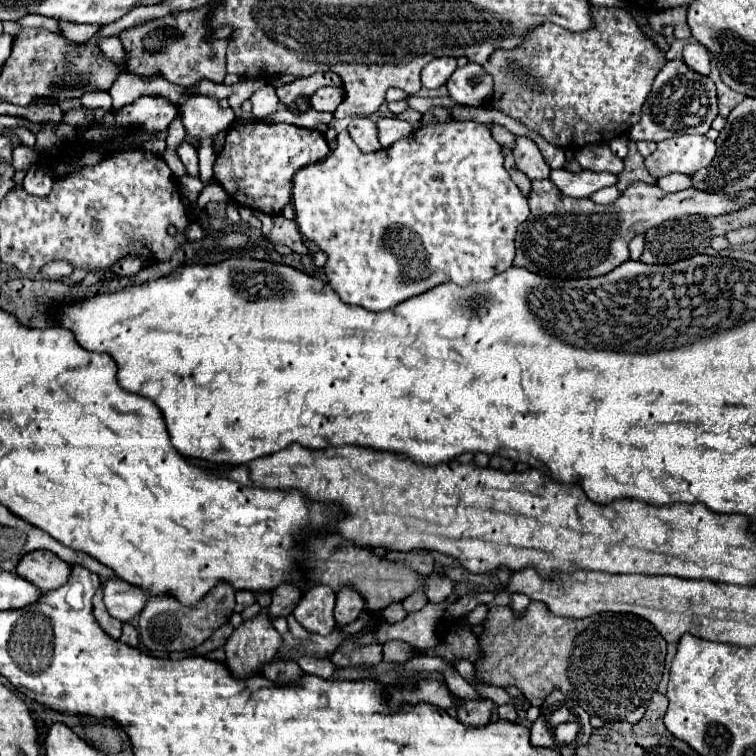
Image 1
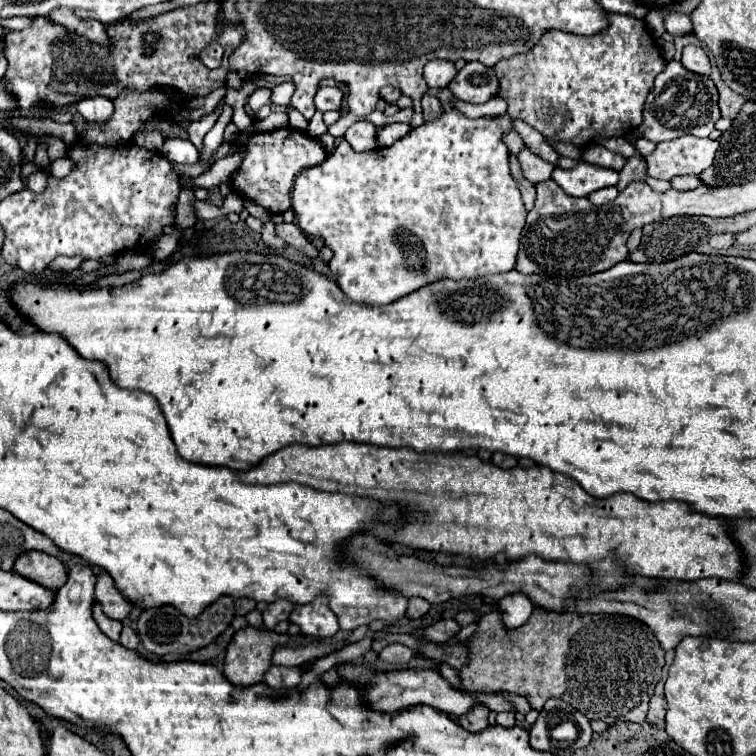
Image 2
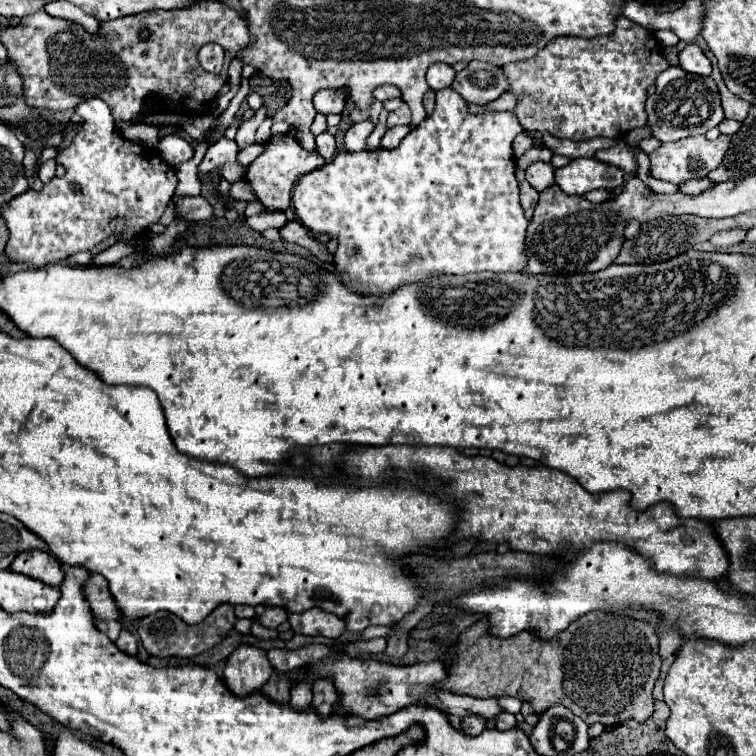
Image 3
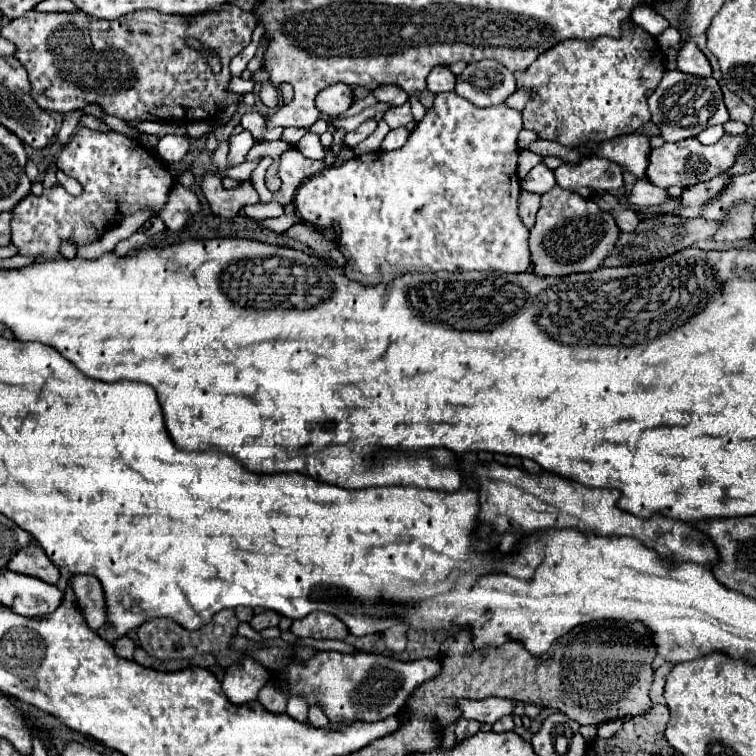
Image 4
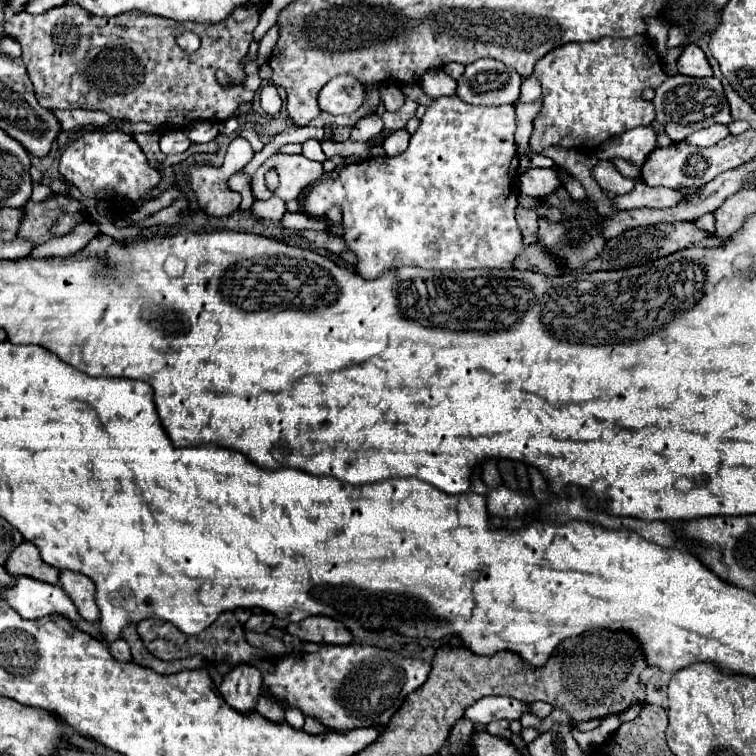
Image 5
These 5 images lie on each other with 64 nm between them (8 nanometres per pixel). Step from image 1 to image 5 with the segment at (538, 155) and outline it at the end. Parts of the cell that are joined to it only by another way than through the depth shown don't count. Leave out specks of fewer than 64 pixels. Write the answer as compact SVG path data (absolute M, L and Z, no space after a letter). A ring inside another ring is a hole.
M532 168L520 176L520 192L536 198L548 196L552 190L560 186L556 170L550 168Z

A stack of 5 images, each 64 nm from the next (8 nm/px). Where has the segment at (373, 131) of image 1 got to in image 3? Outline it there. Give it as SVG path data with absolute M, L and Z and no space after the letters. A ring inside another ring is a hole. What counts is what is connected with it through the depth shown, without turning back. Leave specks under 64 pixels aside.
M362 120L362 122L356 122L348 128L346 136L344 136L344 146L350 150L350 152L358 152L358 150L366 150L366 140L368 136L372 134L374 130L374 124L370 120Z

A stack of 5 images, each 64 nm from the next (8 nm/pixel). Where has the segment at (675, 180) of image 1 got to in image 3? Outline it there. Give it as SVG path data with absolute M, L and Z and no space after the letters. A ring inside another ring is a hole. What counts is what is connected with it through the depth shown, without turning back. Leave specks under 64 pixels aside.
M704 178L704 180L686 180L684 184L680 184L678 188L680 188L680 192L684 192L684 194L700 194L702 190L706 190L706 188L710 188L714 182L710 182L708 178Z

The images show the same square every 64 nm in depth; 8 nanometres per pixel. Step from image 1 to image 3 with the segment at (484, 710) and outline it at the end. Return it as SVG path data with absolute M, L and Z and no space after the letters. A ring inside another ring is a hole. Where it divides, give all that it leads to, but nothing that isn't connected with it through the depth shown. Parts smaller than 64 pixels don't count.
M468 716L468 718L462 718L462 730L466 734L480 734L482 730L486 728L486 720L482 716Z

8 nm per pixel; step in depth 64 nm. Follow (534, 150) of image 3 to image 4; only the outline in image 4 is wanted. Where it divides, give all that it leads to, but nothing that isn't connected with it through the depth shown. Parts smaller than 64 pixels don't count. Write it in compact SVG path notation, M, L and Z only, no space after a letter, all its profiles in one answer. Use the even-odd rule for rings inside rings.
M526 150L526 156L520 156L520 160L518 160L518 176L520 176L520 178L524 178L524 176L526 176L526 172L528 172L530 168L534 168L536 164L540 164L542 160L544 160L544 156L534 154L534 152Z

